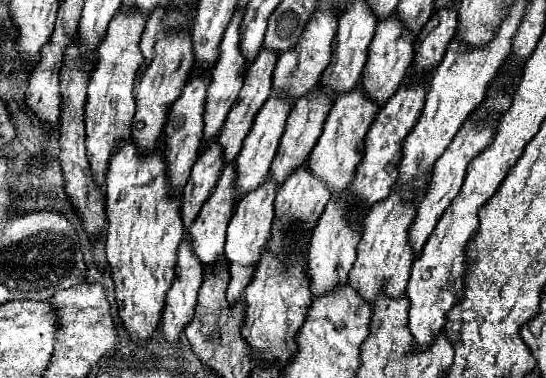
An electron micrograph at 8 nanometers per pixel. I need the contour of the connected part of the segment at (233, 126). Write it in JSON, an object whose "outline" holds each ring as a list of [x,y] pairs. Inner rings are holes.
{"outline":[[[261,50],[259,56],[255,58],[255,62],[247,68],[245,72],[245,82],[243,82],[243,88],[241,88],[241,94],[237,98],[237,102],[233,104],[227,120],[225,120],[225,126],[217,138],[217,142],[221,142],[221,146],[225,146],[225,164],[231,164],[239,150],[241,150],[241,142],[243,138],[249,134],[251,126],[253,126],[253,120],[257,116],[257,112],[261,110],[261,106],[267,102],[267,98],[271,96],[271,78],[273,78],[273,68],[275,68],[275,62],[277,62],[277,54],[271,52],[271,50]]]}

